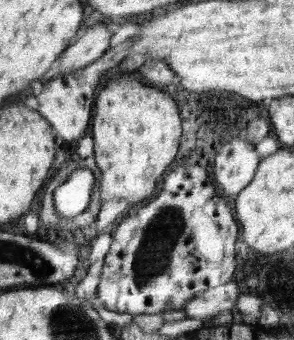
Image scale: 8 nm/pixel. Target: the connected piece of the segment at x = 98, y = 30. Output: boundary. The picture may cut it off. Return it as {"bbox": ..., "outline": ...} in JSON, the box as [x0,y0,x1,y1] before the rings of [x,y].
{"bbox":[58,24,114,74],"outline":[[[106,24],[90,26],[90,30],[86,30],[70,48],[66,49],[66,54],[62,54],[58,74],[76,72],[94,64],[111,49],[112,36],[114,34]]]}

